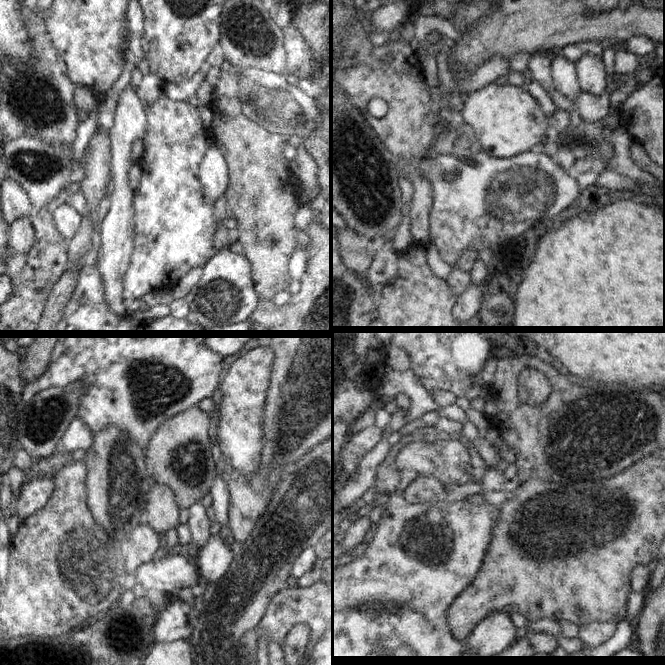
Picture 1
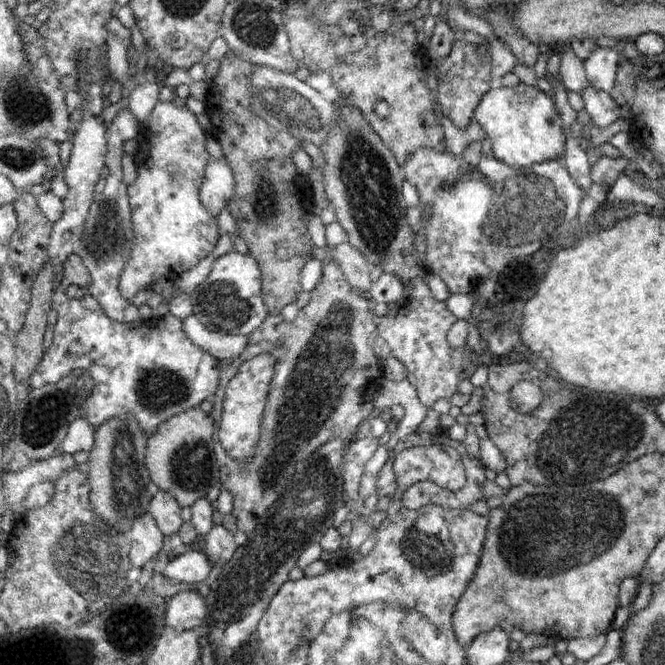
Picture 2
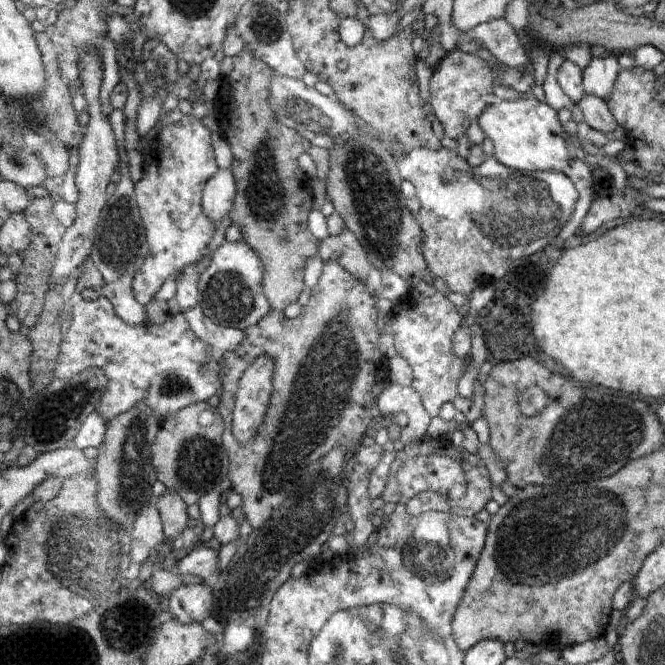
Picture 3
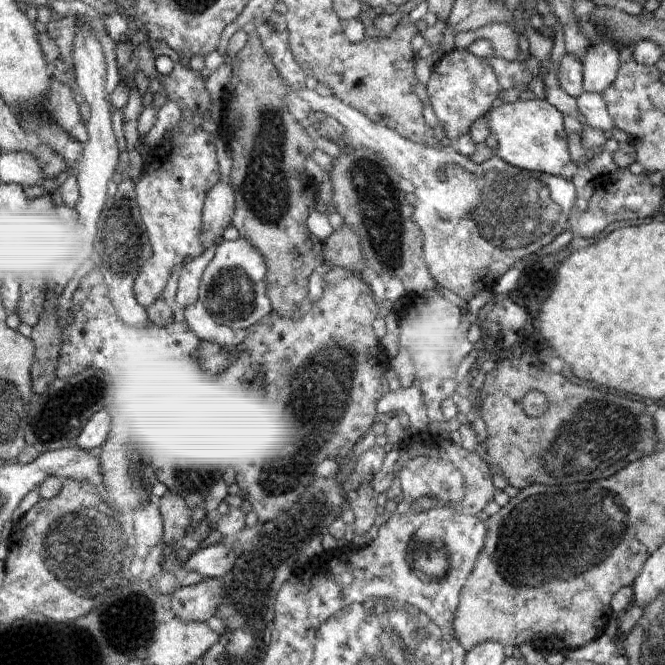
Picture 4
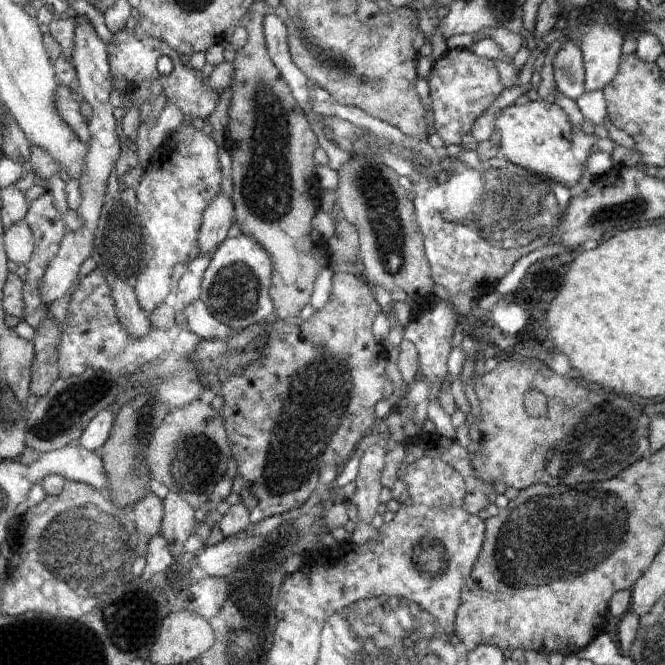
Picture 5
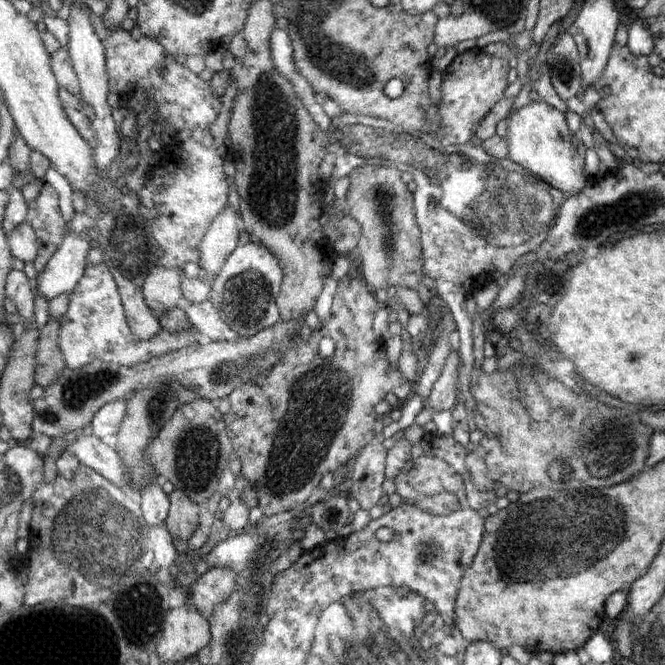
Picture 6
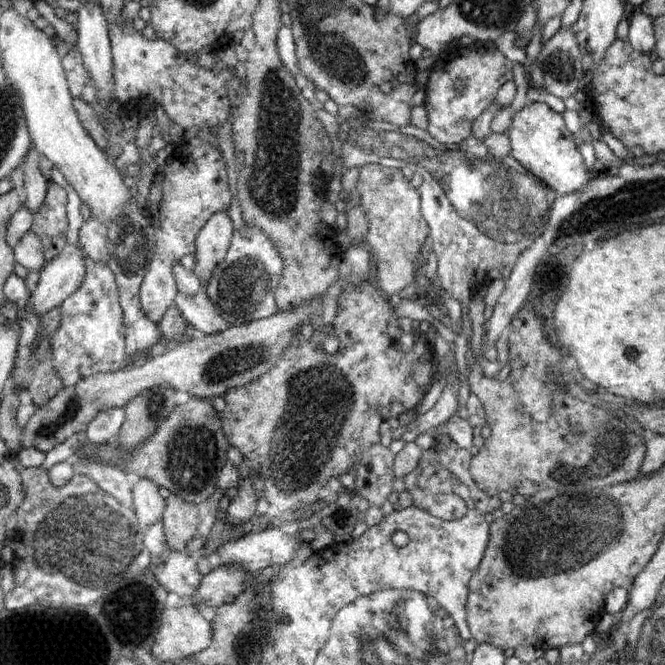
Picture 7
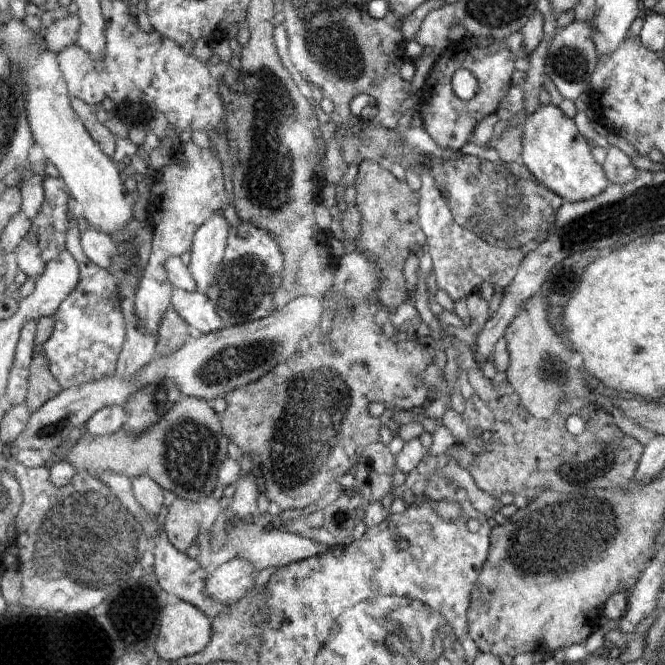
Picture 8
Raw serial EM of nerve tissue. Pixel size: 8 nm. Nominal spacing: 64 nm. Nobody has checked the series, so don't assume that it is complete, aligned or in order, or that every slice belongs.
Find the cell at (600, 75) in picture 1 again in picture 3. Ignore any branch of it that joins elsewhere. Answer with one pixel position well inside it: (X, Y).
(600, 78)

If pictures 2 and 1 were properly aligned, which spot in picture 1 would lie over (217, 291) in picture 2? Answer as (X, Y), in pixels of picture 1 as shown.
(211, 287)

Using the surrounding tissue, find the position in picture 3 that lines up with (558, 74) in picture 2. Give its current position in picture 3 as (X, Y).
(557, 88)

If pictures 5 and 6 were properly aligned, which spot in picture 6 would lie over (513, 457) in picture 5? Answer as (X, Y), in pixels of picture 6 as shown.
(514, 459)

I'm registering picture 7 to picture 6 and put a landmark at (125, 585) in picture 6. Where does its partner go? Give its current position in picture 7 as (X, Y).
(114, 588)

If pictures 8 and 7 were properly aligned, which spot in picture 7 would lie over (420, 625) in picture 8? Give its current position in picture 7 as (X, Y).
(424, 618)

